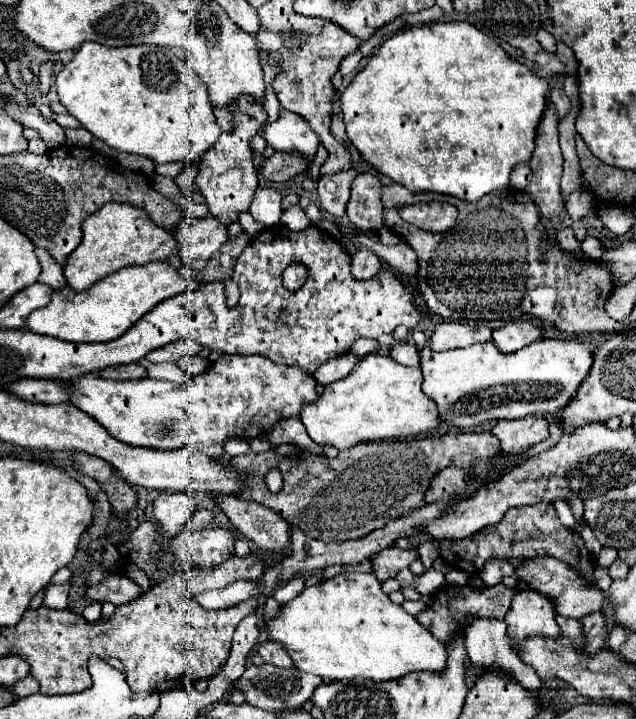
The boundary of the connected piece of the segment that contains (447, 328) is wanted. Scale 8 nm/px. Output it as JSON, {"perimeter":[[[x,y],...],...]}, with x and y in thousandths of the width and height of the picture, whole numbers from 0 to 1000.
{"perimeter":[[[704,448],[704,451],[689,451],[679,470],[676,470],[676,484],[679,487],[711,487],[711,484],[733,484],[752,476],[770,476],[774,473],[774,456],[761,451],[720,451],[720,448]]]}

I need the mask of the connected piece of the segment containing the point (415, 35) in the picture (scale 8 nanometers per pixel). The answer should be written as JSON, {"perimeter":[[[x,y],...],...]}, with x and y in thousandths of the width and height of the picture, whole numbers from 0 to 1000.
{"perimeter":[[[682,31],[682,33],[667,33],[667,36],[648,36],[642,42],[635,39],[626,47],[619,47],[616,53],[610,53],[594,67],[594,72],[579,83],[575,95],[557,106],[553,117],[535,134],[535,142],[538,142],[544,184],[553,195],[553,200],[566,209],[569,220],[575,225],[582,225],[585,231],[591,231],[601,242],[607,242],[619,253],[645,261],[648,267],[657,267],[657,264],[660,267],[695,267],[695,270],[708,270],[708,273],[717,273],[717,275],[736,278],[736,281],[748,281],[758,273],[764,273],[767,267],[796,261],[802,253],[802,239],[808,236],[808,231],[814,225],[818,228],[833,225],[840,200],[843,200],[843,178],[852,170],[852,156],[858,153],[858,139],[862,139],[858,128],[862,125],[865,122],[862,122],[858,108],[843,106],[830,92],[808,83],[799,72],[792,72],[792,67],[786,61],[780,61],[770,50],[755,45],[739,31]]]}

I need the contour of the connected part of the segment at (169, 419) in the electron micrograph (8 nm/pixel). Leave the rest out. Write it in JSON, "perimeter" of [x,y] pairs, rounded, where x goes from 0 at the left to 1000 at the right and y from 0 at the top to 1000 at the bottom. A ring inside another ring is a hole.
{"perimeter":[[[352,492],[321,520],[305,523],[296,534],[277,534],[267,529],[245,526],[220,526],[220,529],[167,529],[151,520],[132,520],[110,540],[113,562],[129,573],[151,581],[182,612],[198,615],[204,620],[242,623],[242,626],[280,626],[280,623],[305,623],[330,637],[343,640],[352,629],[352,618],[365,609],[396,612],[425,598],[437,584],[462,581],[481,562],[500,556],[497,529],[472,512],[443,512],[415,495],[368,495]]]}

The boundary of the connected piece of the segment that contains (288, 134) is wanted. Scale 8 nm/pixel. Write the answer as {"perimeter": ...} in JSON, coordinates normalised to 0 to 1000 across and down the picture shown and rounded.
{"perimeter":[[[440,150],[440,164],[415,178],[418,197],[440,211],[469,209],[481,214],[487,223],[497,214],[497,206],[503,200],[497,184],[475,167],[475,161],[462,161],[462,156],[447,156]]]}

